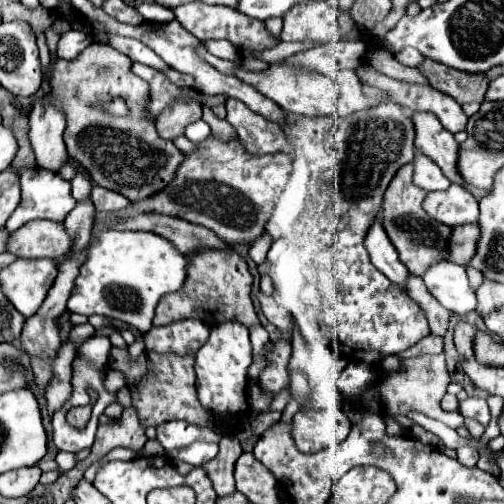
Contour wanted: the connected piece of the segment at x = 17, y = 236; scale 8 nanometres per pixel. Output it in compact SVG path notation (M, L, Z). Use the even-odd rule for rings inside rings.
M46 219L30 221L10 235L8 251L26 259L60 259L74 247L74 239L66 231L64 223Z

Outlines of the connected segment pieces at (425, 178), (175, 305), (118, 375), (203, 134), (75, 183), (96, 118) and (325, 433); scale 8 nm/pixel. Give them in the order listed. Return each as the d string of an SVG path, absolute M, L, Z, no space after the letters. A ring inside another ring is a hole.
M416 153L414 157L414 185L422 187L424 191L442 191L450 187L450 181L442 173L442 169L426 155Z
M210 251L210 255L192 255L190 279L186 279L186 287L182 287L182 291L174 291L174 295L162 297L162 303L158 303L156 307L154 327L170 325L184 319L202 319L210 327L226 321L236 321L246 327L260 325L250 293L252 275L246 261L236 251Z
M110 369L107 371L105 379L106 389L116 394L121 388L126 386L126 379L121 371Z
M194 121L194 123L190 123L188 127L186 127L186 131L184 131L184 135L192 141L192 143L198 143L198 141L202 141L202 139L206 139L208 135L210 135L210 125L206 123L206 121Z
M78 171L76 177L70 181L72 183L72 197L78 201L78 199L86 199L86 195L90 195L90 189L92 189L92 181L90 177L84 173L84 171Z
M90 43L76 59L66 61L56 57L54 65L50 67L50 75L56 75L56 85L52 85L48 97L54 99L54 103L58 103L66 111L66 119L68 119L66 131L64 131L68 155L76 159L90 173L96 185L118 191L126 195L130 201L150 197L154 195L154 191L160 191L162 187L166 187L168 179L174 177L178 165L184 161L184 153L172 141L166 141L156 133L154 121L148 115L150 85L132 73L132 59L128 55L104 43ZM116 97L126 101L128 105L126 117L116 117L102 109L102 105L114 101Z
M298 411L292 437L302 453L316 453L340 445L350 429L352 423L342 411Z

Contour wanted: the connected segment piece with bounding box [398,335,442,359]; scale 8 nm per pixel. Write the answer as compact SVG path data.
M428 335L422 341L418 341L414 347L406 349L402 355L402 359L418 357L418 355L428 355L428 353L442 353L442 337L438 335Z

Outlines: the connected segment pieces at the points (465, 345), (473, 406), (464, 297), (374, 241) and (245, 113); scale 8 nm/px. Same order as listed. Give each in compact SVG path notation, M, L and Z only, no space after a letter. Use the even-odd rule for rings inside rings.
M466 321L456 323L456 327L454 327L454 343L456 343L456 349L458 349L458 353L462 357L474 355L474 351L472 351L472 337L474 337L474 333L476 333L474 325L470 325Z
M468 397L468 399L460 401L458 413L460 413L462 417L476 419L476 421L480 421L482 425L488 425L488 421L490 421L490 409L488 409L484 397Z
M436 263L422 279L428 291L448 311L464 317L470 313L478 313L478 299L470 287L468 275L462 265Z
M380 221L374 223L374 227L368 231L364 243L366 243L366 249L368 249L370 259L376 265L376 269L380 269L394 285L400 285L402 291L406 291L406 281L408 281L410 273L398 259L398 253L394 249L394 245L390 243L386 231L382 229Z
M228 98L226 110L226 121L236 129L242 145L250 153L256 155L266 155L276 151L292 153L292 147L286 141L286 135L282 133L278 123L272 123L262 115L254 113L238 99Z

